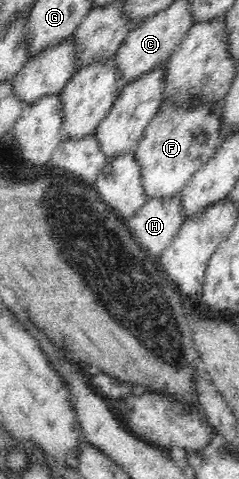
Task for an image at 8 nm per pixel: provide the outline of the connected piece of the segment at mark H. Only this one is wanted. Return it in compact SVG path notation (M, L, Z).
M181 194L174 197L152 197L124 223L137 243L151 256L158 256L176 237L185 221Z

